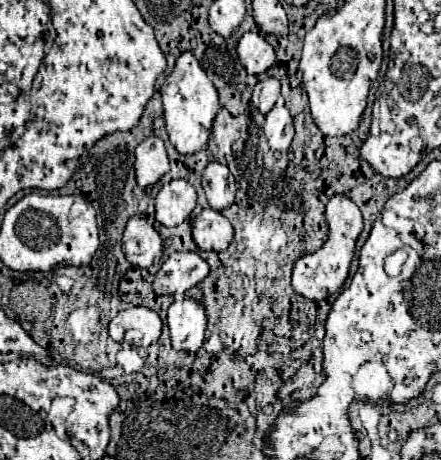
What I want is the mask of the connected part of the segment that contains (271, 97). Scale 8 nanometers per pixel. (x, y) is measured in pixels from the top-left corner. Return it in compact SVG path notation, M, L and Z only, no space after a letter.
M268 77L268 79L260 81L256 85L256 89L254 89L254 97L258 101L256 103L258 111L266 115L274 107L274 103L278 101L278 97L280 97L280 81L274 79L274 77Z

